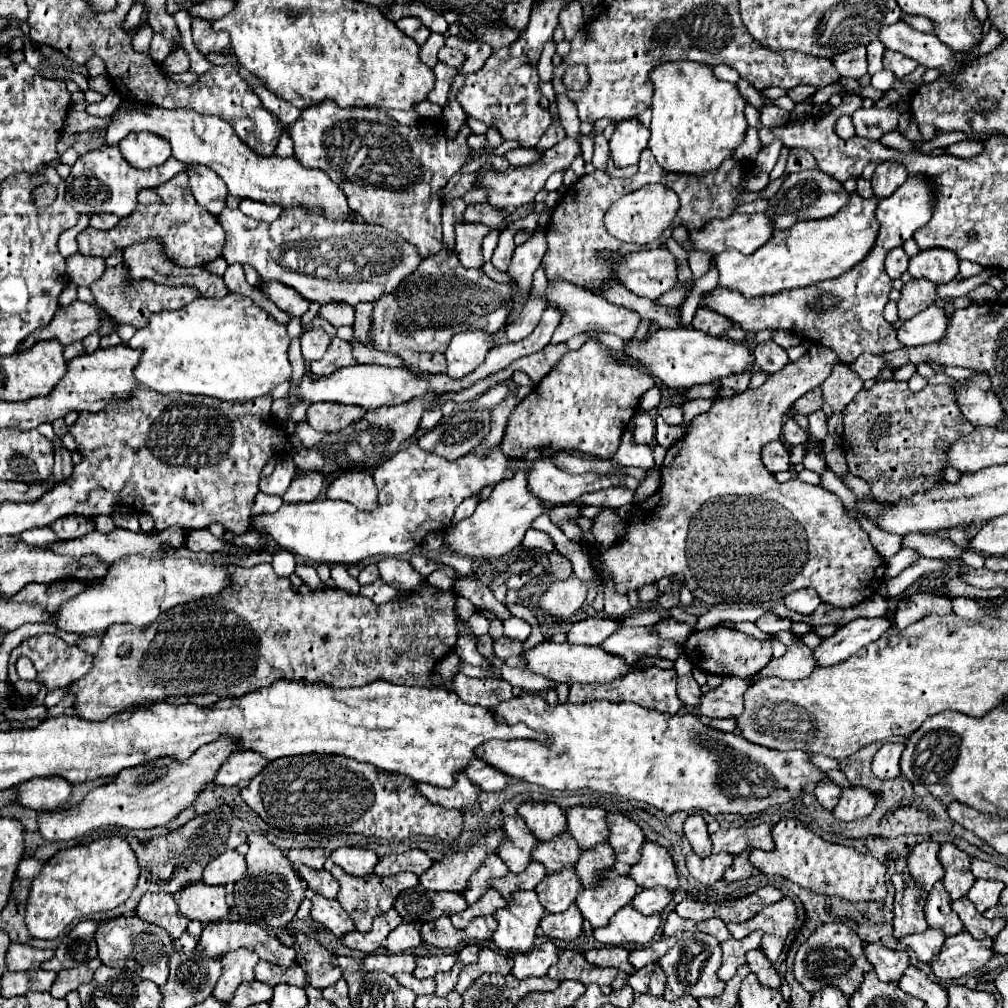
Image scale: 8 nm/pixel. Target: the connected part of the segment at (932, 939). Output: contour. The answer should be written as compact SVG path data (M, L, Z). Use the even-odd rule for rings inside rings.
M928 927L924 933L912 933L912 935L902 937L900 943L906 945L906 947L910 947L910 949L916 953L916 957L918 957L920 961L930 963L932 957L940 951L944 939L946 939L944 931Z

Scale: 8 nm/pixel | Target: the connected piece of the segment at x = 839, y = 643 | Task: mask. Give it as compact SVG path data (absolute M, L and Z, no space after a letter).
M854 619L846 625L840 625L834 635L820 641L820 645L814 649L816 665L820 667L832 667L840 661L846 661L848 655L854 655L868 643L876 641L886 629L890 627L888 619Z

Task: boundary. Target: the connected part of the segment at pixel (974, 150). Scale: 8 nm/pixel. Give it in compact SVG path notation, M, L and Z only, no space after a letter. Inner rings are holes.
M962 141L962 143L956 143L956 145L950 145L948 147L948 153L954 155L954 157L964 157L964 159L970 159L970 157L976 157L984 151L984 143L980 141Z

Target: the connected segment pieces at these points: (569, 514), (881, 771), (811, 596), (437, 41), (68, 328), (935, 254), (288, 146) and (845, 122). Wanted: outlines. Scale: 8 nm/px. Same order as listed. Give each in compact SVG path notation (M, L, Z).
M558 505L548 511L550 521L564 531L564 535L570 541L580 541L582 539L582 529L576 523L582 517L582 507L584 505Z
M886 743L878 749L872 761L872 773L880 779L894 779L900 775L900 755L904 751L902 743Z
M804 589L804 591L794 591L792 595L784 597L784 605L790 611L802 613L802 615L812 615L814 609L820 605L820 597L816 595L816 591L812 589Z
M432 33L432 35L430 35L430 39L422 45L422 51L420 51L420 61L422 61L426 67L434 69L434 65L438 63L436 53L438 53L438 49L440 49L440 47L444 47L444 43L446 43L444 35Z
M74 301L66 307L60 307L52 323L48 323L48 327L42 327L40 331L34 331L32 335L28 335L28 339L20 343L20 349L30 349L38 341L46 341L46 339L56 339L66 347L74 341L82 341L90 333L96 333L100 325L102 325L102 319L100 319L98 305Z
M948 249L920 251L910 259L908 271L912 277L924 277L934 285L950 283L958 275L958 257Z
M284 129L282 137L280 137L280 143L276 147L276 155L280 155L280 157L292 155L292 139L290 139L290 135L286 135L286 129Z
M840 117L838 123L836 123L836 133L838 133L842 139L852 139L852 137L856 137L852 119L850 119L850 117Z

